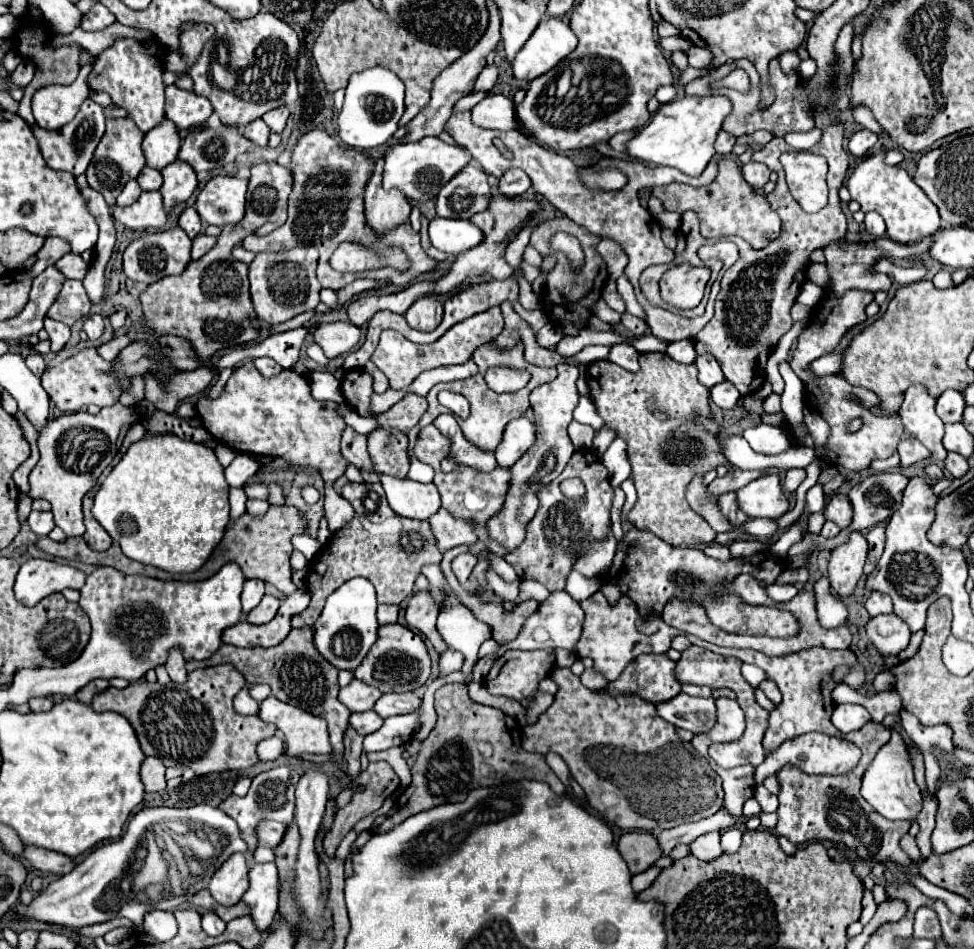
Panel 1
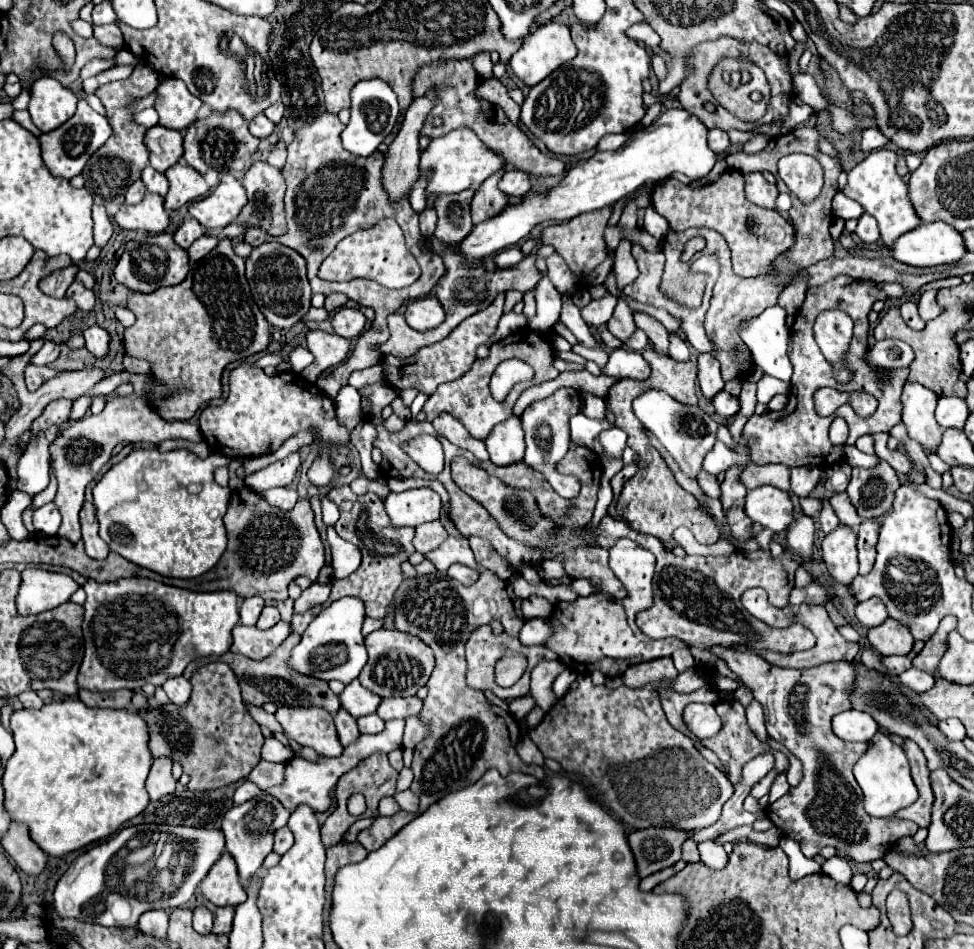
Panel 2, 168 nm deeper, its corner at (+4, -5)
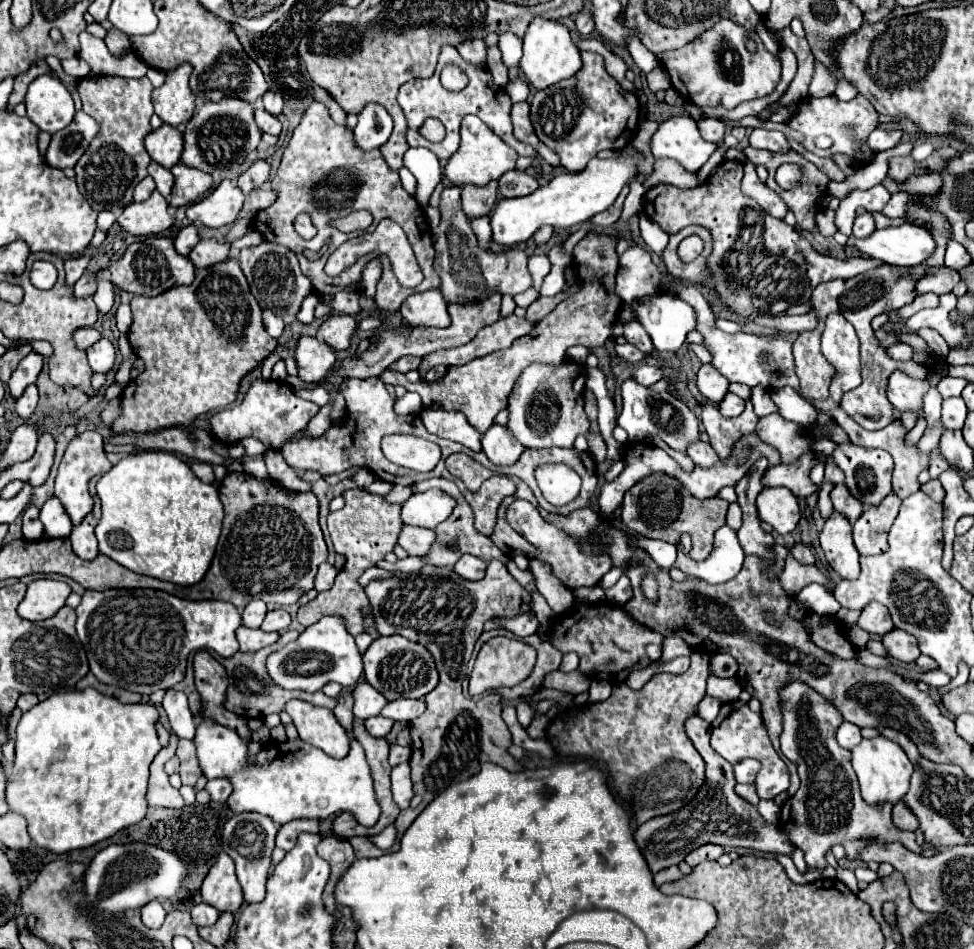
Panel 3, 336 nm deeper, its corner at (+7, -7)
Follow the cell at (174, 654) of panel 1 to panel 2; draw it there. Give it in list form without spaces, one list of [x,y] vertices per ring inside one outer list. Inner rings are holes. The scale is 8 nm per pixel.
[[[175,676],[163,684],[163,690],[173,704],[185,704],[185,700],[189,700],[191,696],[191,682],[183,676]]]

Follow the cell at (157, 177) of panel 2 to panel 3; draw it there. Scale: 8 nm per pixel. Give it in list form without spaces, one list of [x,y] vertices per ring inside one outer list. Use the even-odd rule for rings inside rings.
[[[150,162],[150,166],[148,166],[148,174],[154,178],[154,182],[156,182],[156,190],[158,190],[164,198],[168,198],[168,196],[170,196],[170,190],[172,190],[172,184],[174,184],[174,176],[172,176],[172,172],[170,172],[168,168],[160,166],[158,162]]]

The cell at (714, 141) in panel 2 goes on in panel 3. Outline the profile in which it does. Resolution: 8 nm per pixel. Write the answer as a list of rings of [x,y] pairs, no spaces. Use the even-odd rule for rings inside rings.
[[[700,118],[698,120],[698,130],[700,130],[700,134],[702,134],[704,140],[710,140],[714,144],[722,142],[724,132],[726,132],[724,124],[720,120],[716,120],[716,118]]]

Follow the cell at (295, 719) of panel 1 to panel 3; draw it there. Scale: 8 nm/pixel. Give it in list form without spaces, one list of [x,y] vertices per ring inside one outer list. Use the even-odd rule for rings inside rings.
[[[290,700],[286,712],[292,716],[300,738],[332,758],[344,758],[350,750],[350,734],[328,708],[318,708],[310,702]]]

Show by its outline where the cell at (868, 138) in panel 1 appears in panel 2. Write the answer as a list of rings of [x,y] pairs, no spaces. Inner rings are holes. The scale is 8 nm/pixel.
[[[867,128],[867,130],[863,132],[863,136],[861,136],[861,150],[863,150],[863,152],[879,150],[879,148],[883,148],[887,142],[889,142],[889,140],[883,136],[881,130],[877,130],[877,128]]]

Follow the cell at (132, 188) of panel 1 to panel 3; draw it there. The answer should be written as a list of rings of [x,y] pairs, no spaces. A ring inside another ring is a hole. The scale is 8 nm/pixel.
[[[146,176],[146,178],[136,186],[136,190],[134,190],[134,200],[136,200],[136,202],[144,202],[144,200],[154,192],[154,188],[156,188],[154,180],[152,180],[150,176]]]

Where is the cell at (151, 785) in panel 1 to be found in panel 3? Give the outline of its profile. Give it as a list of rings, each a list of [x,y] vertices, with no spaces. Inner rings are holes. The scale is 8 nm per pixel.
[[[174,734],[170,736],[170,746],[160,750],[160,754],[154,758],[150,766],[150,786],[148,786],[148,804],[160,806],[160,808],[184,808],[184,800],[176,788],[170,786],[168,774],[164,772],[166,760],[170,760],[176,752],[178,738]]]

